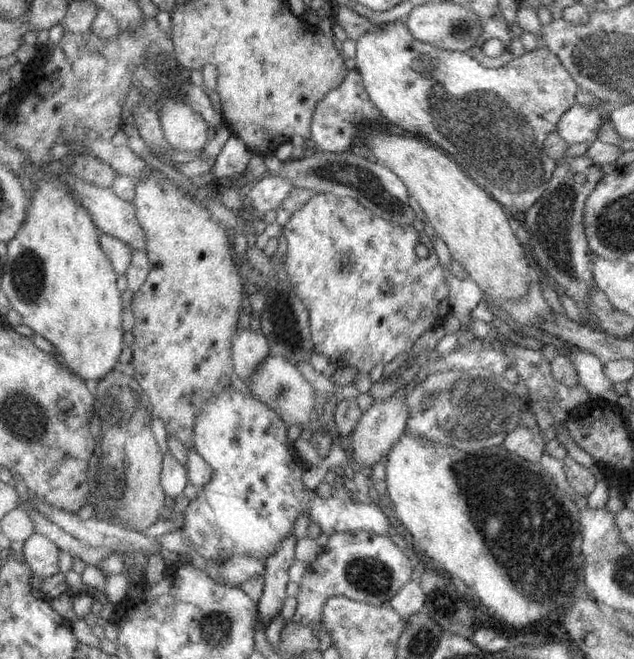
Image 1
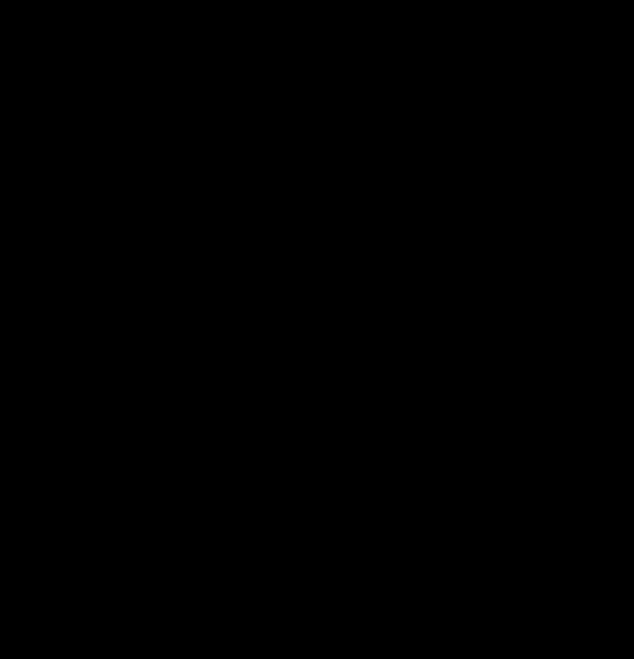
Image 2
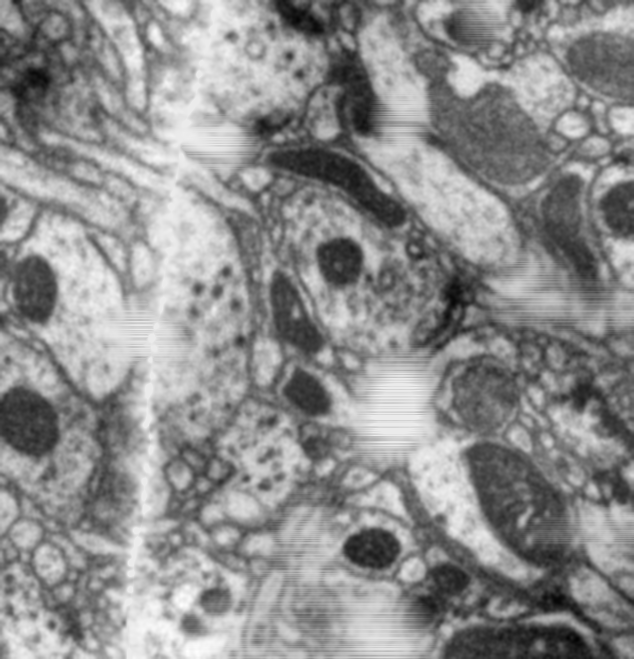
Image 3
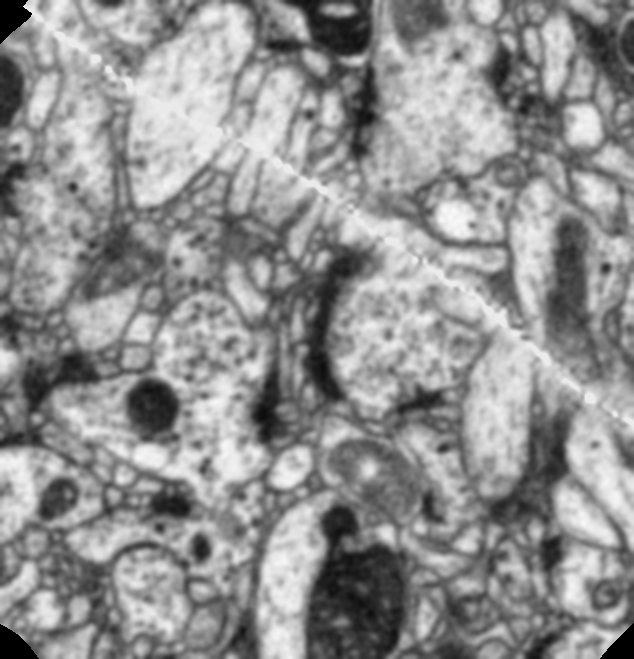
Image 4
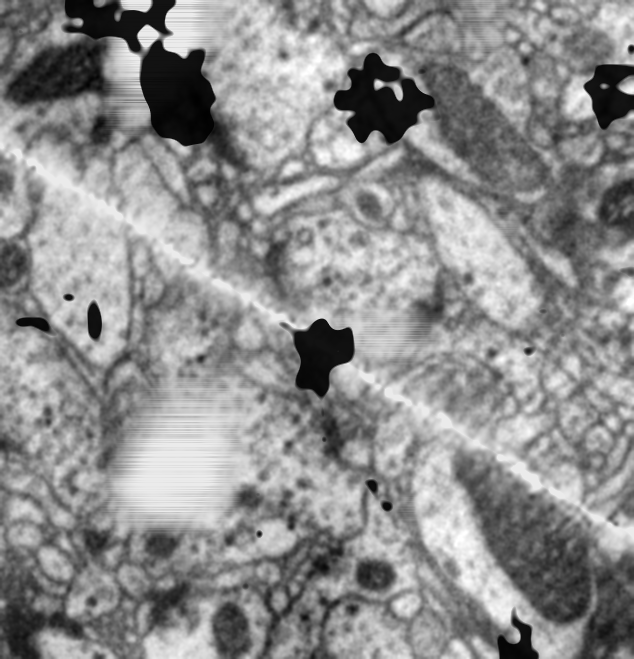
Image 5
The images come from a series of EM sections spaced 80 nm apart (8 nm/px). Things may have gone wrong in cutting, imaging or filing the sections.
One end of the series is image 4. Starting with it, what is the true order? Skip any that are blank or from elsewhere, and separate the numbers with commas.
4, 5, 1, 3

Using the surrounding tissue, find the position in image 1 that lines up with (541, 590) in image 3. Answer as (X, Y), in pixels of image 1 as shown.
(533, 616)

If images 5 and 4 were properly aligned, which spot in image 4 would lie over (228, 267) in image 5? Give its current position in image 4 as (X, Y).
(304, 237)

